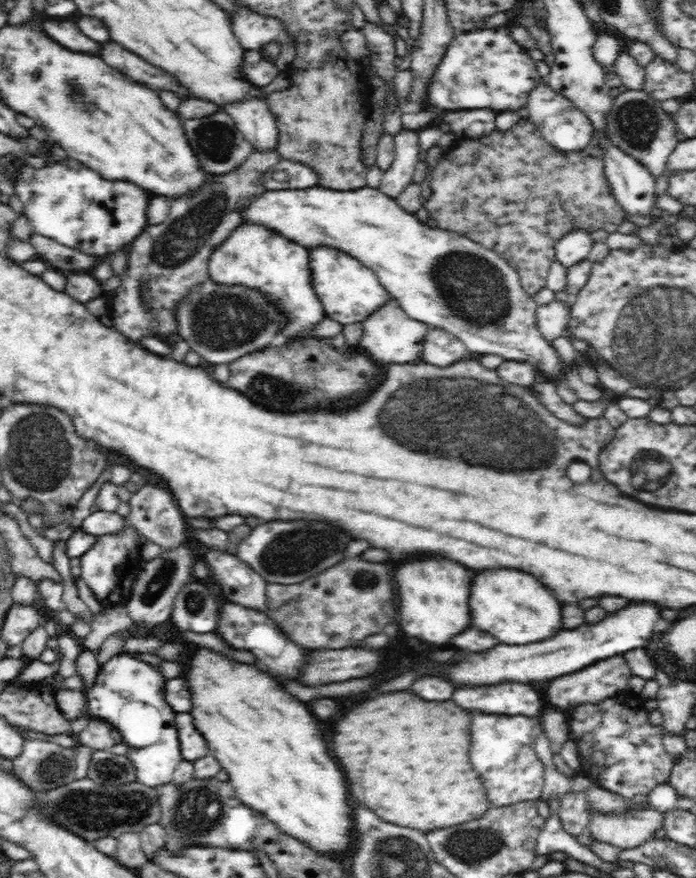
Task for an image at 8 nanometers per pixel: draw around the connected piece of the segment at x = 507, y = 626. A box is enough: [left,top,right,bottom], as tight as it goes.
[470,570,564,644]

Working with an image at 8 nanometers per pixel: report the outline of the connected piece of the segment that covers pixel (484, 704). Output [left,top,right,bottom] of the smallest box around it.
[452,681,545,717]

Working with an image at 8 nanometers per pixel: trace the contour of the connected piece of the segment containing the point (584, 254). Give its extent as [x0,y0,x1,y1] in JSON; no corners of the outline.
[555,230,593,269]

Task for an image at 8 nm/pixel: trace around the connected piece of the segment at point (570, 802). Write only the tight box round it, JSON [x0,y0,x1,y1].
[558,791,590,838]

